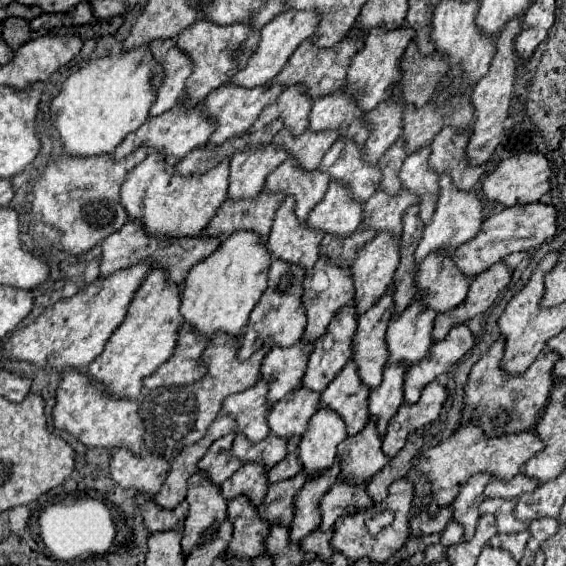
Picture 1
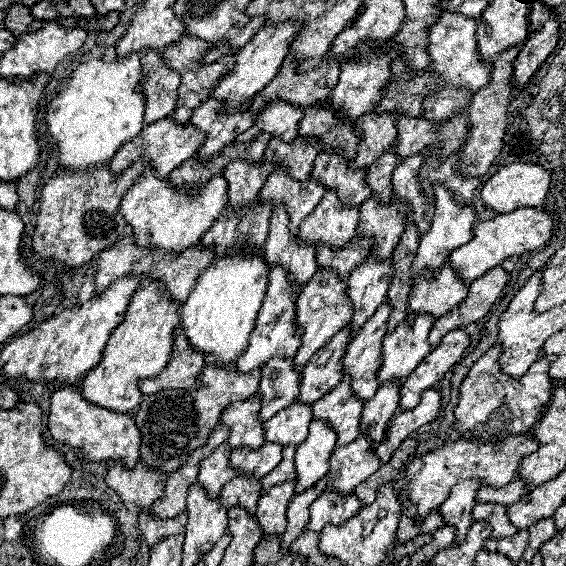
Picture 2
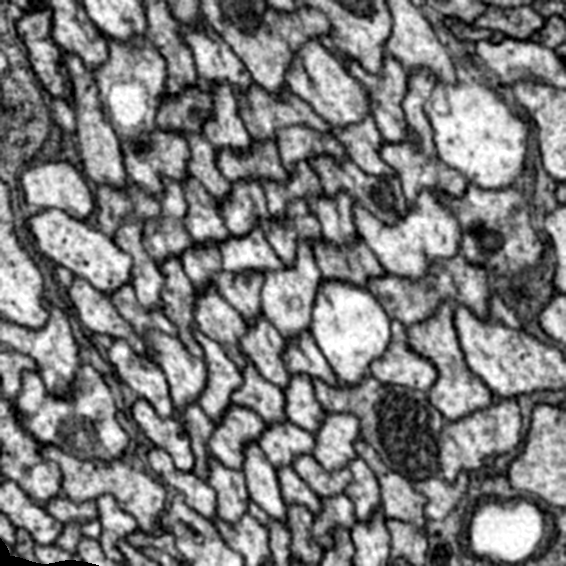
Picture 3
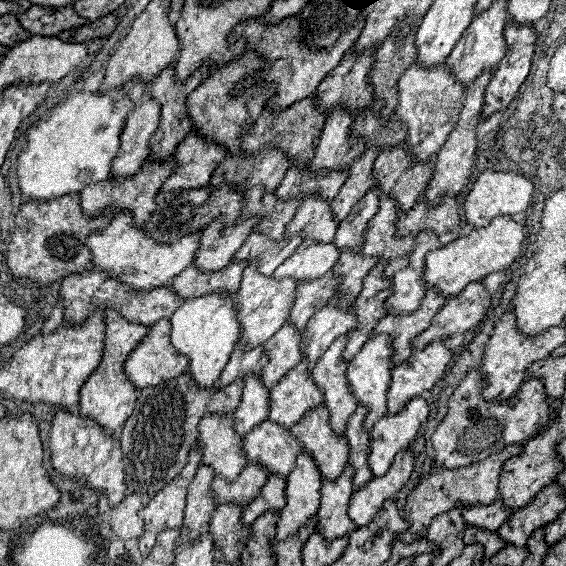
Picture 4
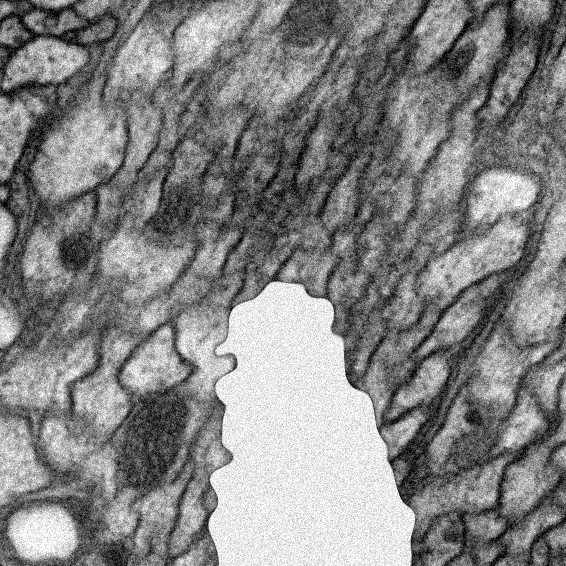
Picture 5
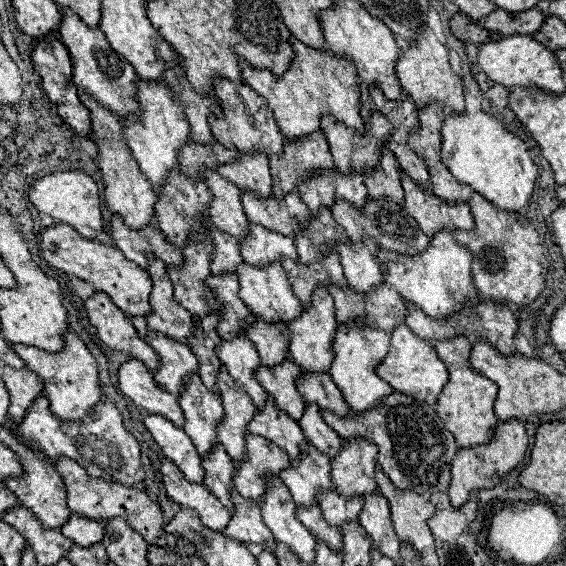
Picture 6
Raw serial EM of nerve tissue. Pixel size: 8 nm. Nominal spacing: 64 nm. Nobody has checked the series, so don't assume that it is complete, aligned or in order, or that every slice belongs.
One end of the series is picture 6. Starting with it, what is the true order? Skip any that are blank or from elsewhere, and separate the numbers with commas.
6, 5, 4, 3, 2, 1

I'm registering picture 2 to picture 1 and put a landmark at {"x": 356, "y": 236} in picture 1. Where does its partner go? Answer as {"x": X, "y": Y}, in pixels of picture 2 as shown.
{"x": 357, "y": 232}

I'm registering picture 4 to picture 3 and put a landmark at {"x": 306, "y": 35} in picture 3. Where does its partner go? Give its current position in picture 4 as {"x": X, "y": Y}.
{"x": 265, "y": 34}

